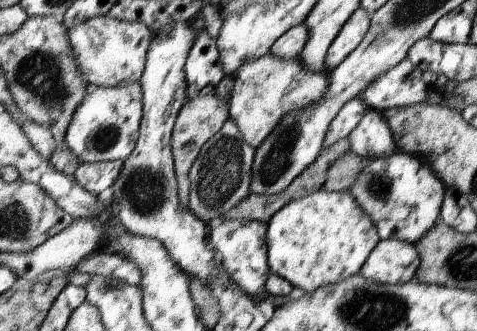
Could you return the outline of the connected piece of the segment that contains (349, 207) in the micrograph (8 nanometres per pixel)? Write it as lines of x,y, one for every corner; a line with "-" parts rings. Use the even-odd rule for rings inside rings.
324,187
301,200
291,201
267,225
268,261
272,275
288,280
297,292
310,293
324,285
338,284
357,276
381,240
373,221
360,209
358,199
352,193
326,191

